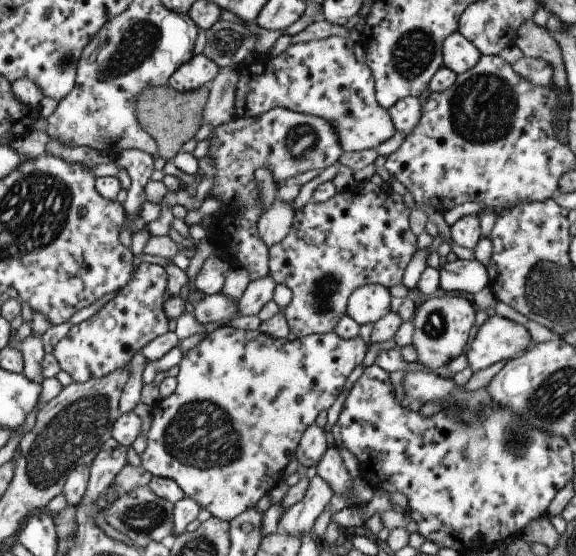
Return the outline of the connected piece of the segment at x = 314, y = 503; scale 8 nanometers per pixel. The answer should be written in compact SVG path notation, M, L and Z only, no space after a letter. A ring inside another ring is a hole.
M311 473L303 497L295 505L283 511L278 519L279 531L298 538L308 533L317 515L328 509L333 494L326 481Z

